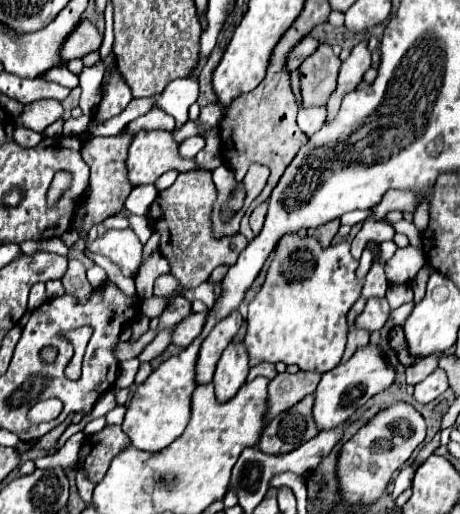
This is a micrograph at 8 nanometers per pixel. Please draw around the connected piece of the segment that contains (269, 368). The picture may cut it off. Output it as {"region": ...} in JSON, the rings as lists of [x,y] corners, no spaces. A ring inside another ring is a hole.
{"region":[[[259,363],[255,365],[253,369],[249,369],[249,375],[247,375],[247,381],[253,381],[257,375],[265,375],[267,379],[273,379],[277,375],[277,369],[273,363]]]}

